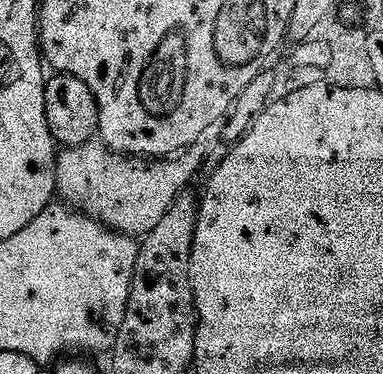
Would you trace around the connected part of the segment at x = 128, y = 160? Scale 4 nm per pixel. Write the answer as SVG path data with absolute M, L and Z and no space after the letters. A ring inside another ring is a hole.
M97 141L82 147L62 150L57 156L57 189L70 207L104 223L113 231L144 237L163 221L171 205L186 190L205 159L204 146L198 145L176 157L150 161L144 157L126 157L110 151Z

